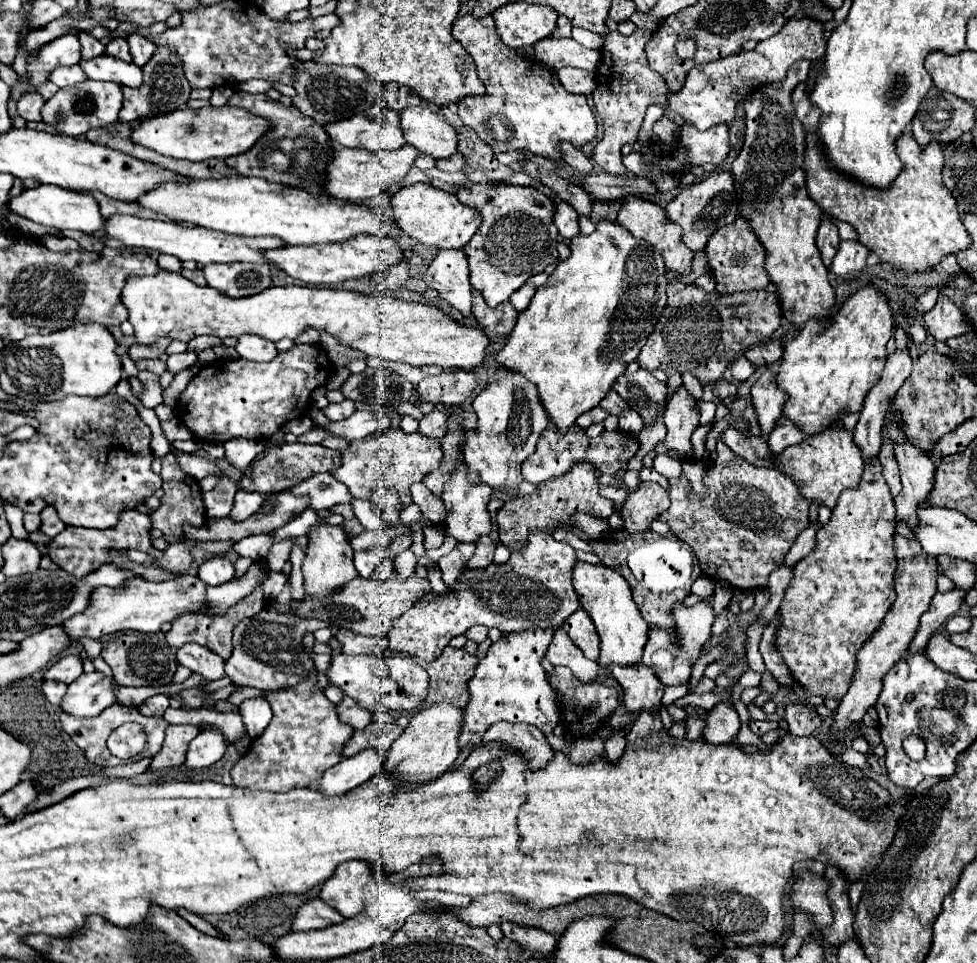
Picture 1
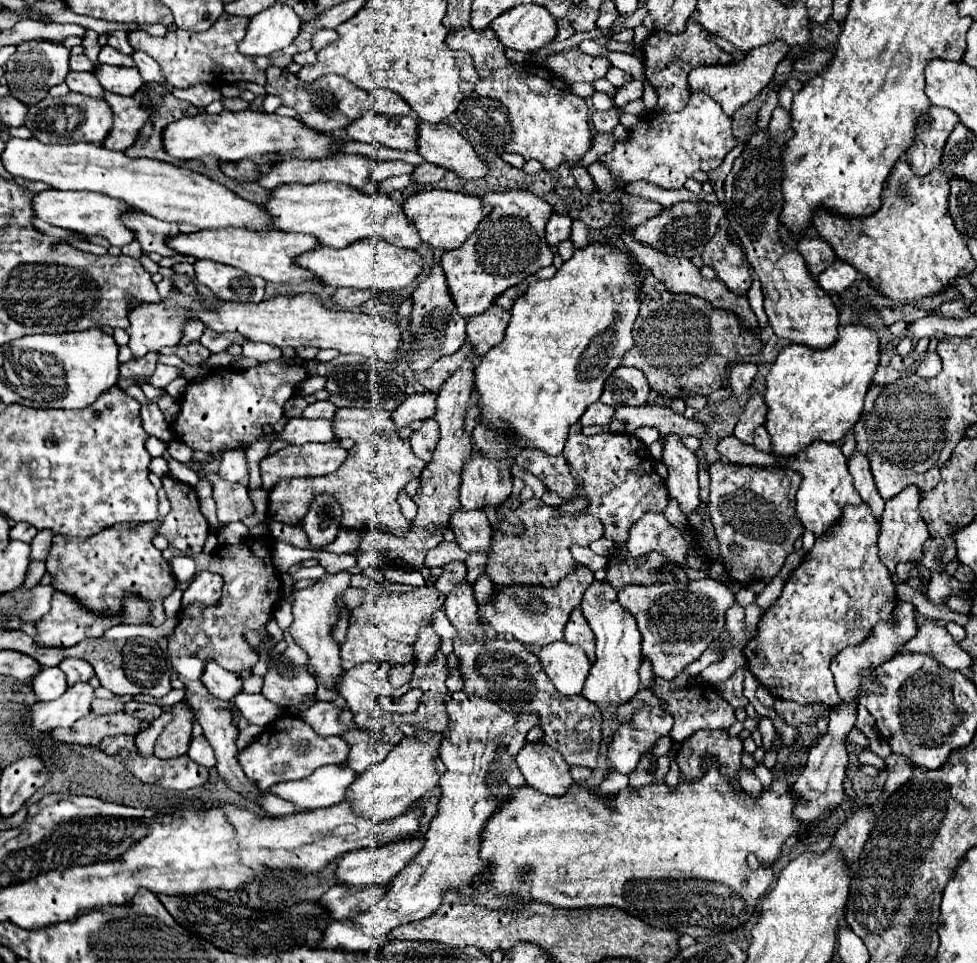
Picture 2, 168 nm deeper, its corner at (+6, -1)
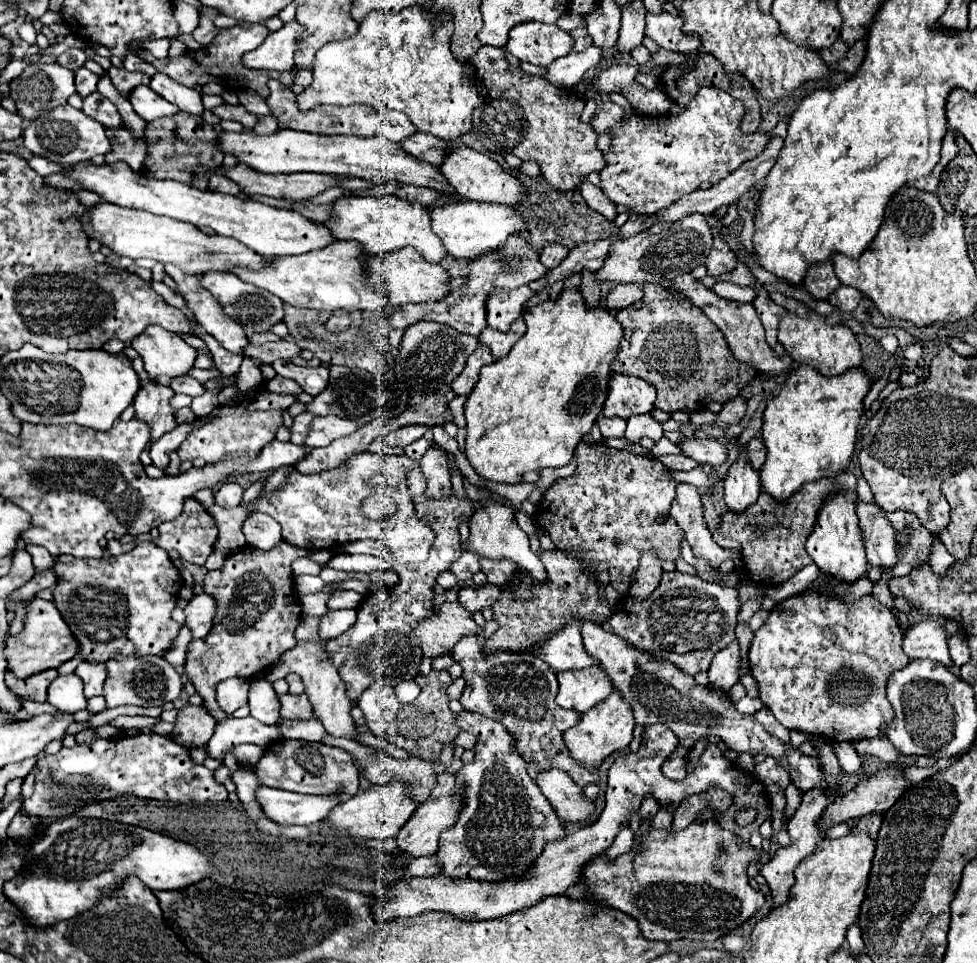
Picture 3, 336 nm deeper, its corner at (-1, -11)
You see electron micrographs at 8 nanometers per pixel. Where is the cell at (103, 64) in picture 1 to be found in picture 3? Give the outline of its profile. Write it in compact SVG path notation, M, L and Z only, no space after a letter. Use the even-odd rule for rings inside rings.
M150 86L134 88L134 92L130 92L128 100L134 106L136 114L140 118L144 118L146 122L162 118L162 116L172 116L178 112L178 108L174 104L170 104L168 100L158 96Z

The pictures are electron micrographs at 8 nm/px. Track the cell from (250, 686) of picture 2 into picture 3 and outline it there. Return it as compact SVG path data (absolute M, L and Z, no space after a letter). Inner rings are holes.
M324 638L298 642L290 652L286 652L286 656L282 656L282 660L278 664L274 664L274 668L270 668L266 672L266 680L276 682L280 678L286 678L286 674L290 674L290 672L300 674L300 678L304 682L304 690L308 694L308 700L314 706L314 714L318 720L322 720L326 732L332 736L354 738L354 734L356 734L354 718L350 716L352 702L346 694L346 686L342 684L342 678L338 676L338 670L334 668L334 664L330 664L330 656L326 652L326 642L328 640L324 640Z

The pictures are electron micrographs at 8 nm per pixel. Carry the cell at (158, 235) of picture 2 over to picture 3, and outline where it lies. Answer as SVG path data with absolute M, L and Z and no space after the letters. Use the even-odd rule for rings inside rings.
M166 264L164 270L178 282L178 294L186 300L188 308L194 312L194 318L204 326L204 330L226 350L242 354L242 348L248 346L244 328L230 320L230 316L222 312L218 300L214 300L214 296L202 288L202 276L188 276L180 268L174 268L174 264Z

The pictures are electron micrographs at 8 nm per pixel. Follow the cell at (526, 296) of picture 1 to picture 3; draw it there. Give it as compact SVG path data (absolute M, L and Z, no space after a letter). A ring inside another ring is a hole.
M528 286L514 288L514 290L494 290L490 292L490 298L486 302L488 310L488 326L508 332L510 324L520 318L522 306L526 300L530 300L536 292L530 290Z

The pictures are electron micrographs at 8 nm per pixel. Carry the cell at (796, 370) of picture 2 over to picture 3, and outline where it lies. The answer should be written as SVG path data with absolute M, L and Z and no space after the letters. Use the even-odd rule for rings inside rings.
M808 364L792 370L778 396L764 410L762 438L766 442L766 462L760 468L762 490L784 502L802 484L846 470L856 448L858 424L864 414L864 398L870 384L862 368L852 368L832 378L822 376Z

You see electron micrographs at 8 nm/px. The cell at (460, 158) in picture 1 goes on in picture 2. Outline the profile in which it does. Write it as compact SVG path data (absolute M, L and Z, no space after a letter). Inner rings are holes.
M423 162L421 166L417 166L415 172L411 174L413 182L417 182L417 184L435 184L435 182L439 182L443 176L445 176L445 170L443 170L443 168L431 166L431 164L427 164L427 162Z

